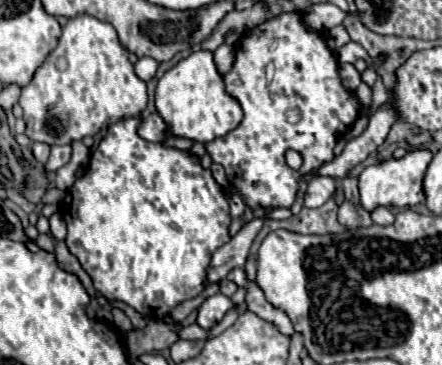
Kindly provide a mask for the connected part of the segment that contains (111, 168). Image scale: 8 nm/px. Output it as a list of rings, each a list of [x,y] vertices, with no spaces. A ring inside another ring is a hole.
[[[125,118],[121,122],[115,122],[113,126],[109,126],[107,136],[101,140],[101,144],[93,150],[91,154],[91,162],[87,172],[75,180],[75,184],[69,188],[67,198],[63,200],[63,208],[61,208],[61,216],[67,222],[67,248],[73,256],[79,258],[83,270],[91,276],[93,286],[99,294],[103,294],[107,300],[121,300],[127,306],[135,308],[141,316],[145,318],[165,318],[177,304],[195,298],[203,292],[203,278],[205,272],[209,268],[209,260],[211,254],[223,246],[225,242],[229,242],[229,200],[223,196],[221,186],[213,180],[211,172],[201,168],[201,164],[189,154],[189,152],[181,152],[175,148],[165,148],[163,144],[153,144],[153,142],[145,142],[143,138],[139,138],[137,134],[137,126],[139,126],[139,118]]]

